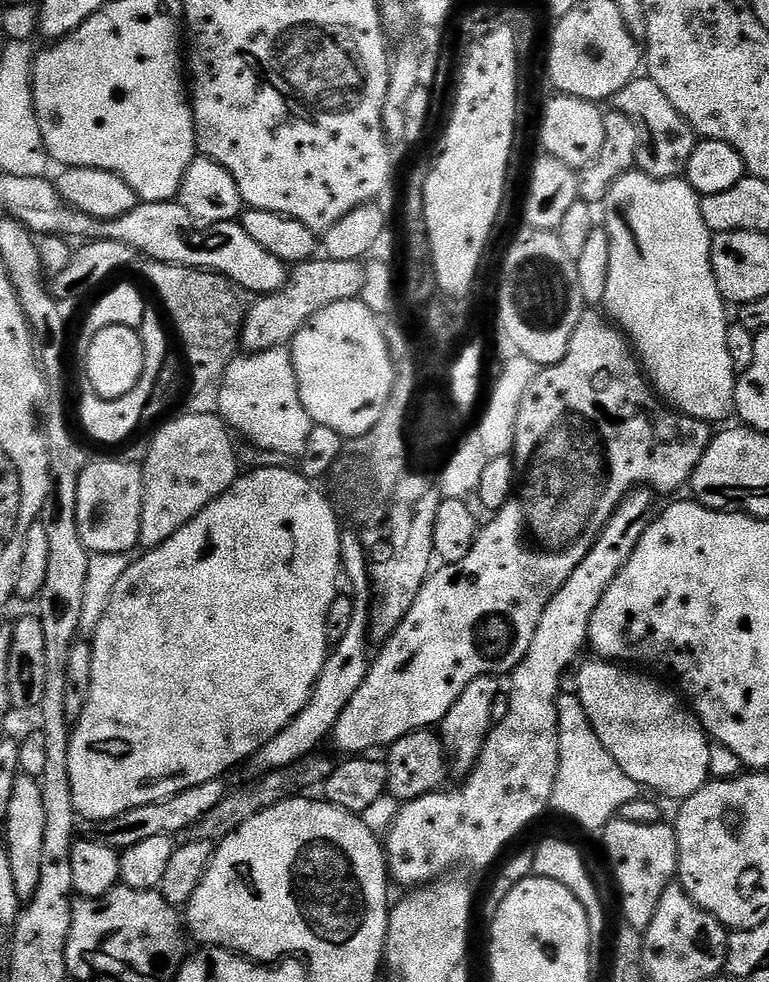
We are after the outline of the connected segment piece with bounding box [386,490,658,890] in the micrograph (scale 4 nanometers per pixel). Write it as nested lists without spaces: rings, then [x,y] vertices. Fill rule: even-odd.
[[[648,490],[629,492],[623,502],[616,507],[616,513],[609,518],[607,526],[600,531],[600,536],[594,542],[590,554],[586,554],[586,558],[582,558],[574,574],[566,578],[562,590],[558,590],[558,594],[550,598],[550,606],[542,610],[542,622],[538,622],[538,631],[534,633],[534,642],[530,642],[526,658],[522,658],[520,665],[510,674],[512,685],[509,688],[507,685],[506,688],[508,698],[506,718],[502,718],[502,722],[495,724],[489,731],[488,741],[484,744],[476,769],[469,774],[468,779],[456,786],[453,792],[444,792],[445,790],[428,792],[416,800],[407,801],[399,809],[393,818],[392,827],[386,832],[388,871],[395,883],[397,880],[398,883],[405,884],[405,889],[411,890],[417,886],[430,884],[433,880],[439,880],[453,870],[460,870],[456,868],[488,868],[492,863],[495,865],[501,859],[500,851],[523,828],[530,827],[544,811],[549,811],[560,761],[556,700],[561,696],[560,683],[563,674],[581,659],[580,651],[588,644],[590,618],[594,610],[598,610],[598,602],[602,602],[606,590],[634,554],[642,534],[646,534],[646,530],[652,525],[658,512],[655,499],[657,500],[657,497]]]

